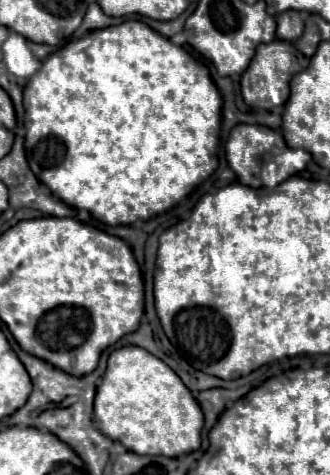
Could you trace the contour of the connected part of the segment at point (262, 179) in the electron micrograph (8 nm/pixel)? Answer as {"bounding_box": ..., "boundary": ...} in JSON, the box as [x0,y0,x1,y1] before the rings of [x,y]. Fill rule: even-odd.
{"bounding_box":[226,124,312,188],"boundary":[[[238,124],[232,128],[230,138],[226,142],[226,158],[242,184],[254,188],[262,188],[262,186],[274,188],[282,184],[286,178],[290,178],[292,174],[302,172],[312,156],[306,150],[288,148],[278,130],[260,124]]]}

